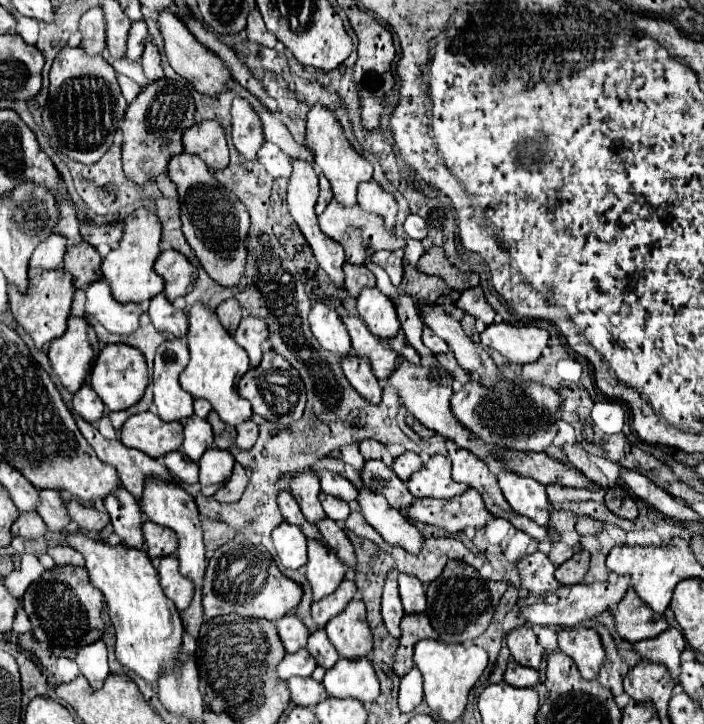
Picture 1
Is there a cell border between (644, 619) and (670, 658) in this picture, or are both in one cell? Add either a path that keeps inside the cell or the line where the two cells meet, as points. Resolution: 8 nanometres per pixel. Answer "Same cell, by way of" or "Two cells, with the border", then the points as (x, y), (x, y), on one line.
Two cells, with the border (632, 644), (644, 641), (645, 639), (652, 639), (670, 627)

